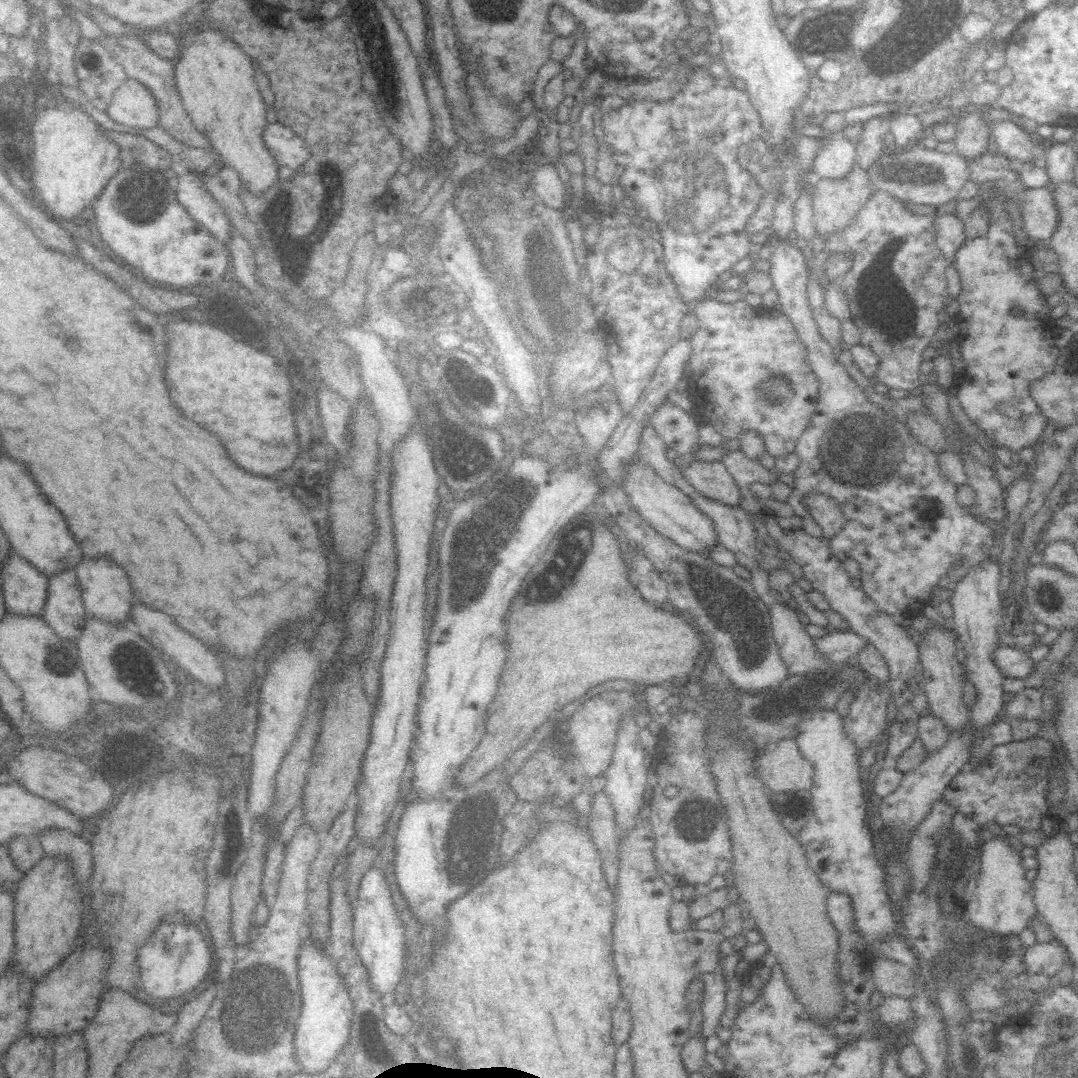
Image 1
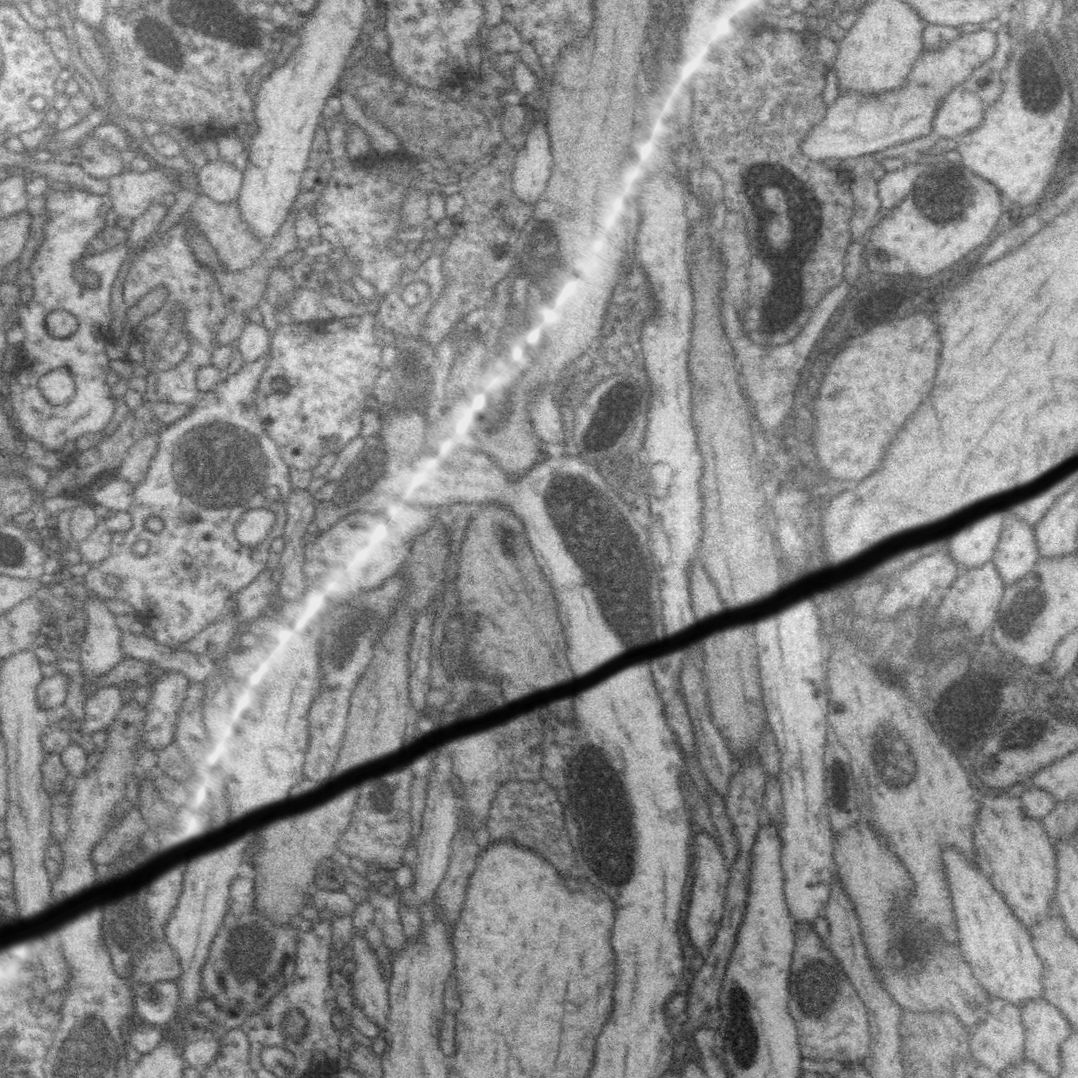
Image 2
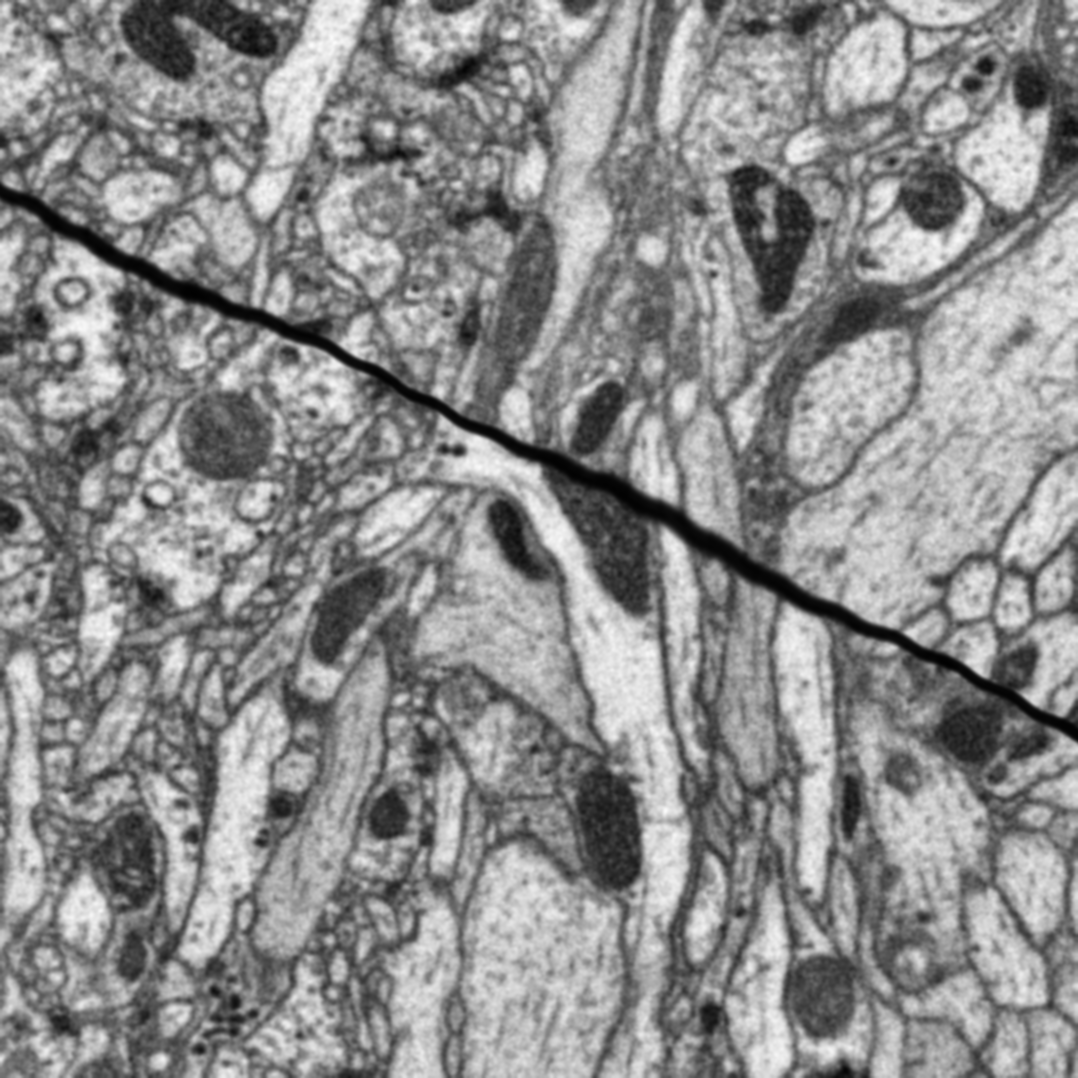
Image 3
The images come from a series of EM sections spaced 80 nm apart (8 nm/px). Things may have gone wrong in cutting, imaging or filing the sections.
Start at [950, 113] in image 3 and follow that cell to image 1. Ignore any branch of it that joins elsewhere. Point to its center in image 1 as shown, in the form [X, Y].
[132, 106]

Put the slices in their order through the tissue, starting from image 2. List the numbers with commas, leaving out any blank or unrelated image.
2, 3, 1

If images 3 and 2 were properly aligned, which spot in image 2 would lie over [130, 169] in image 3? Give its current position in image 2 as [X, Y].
[134, 164]

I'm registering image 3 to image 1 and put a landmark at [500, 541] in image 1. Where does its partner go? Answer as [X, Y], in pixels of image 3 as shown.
[587, 520]

